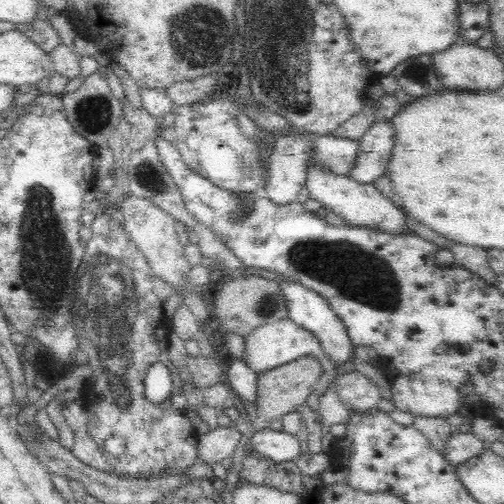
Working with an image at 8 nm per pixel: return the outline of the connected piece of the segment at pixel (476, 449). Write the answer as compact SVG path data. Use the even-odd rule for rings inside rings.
M454 430L442 450L442 456L450 463L457 467L464 464L466 460L470 460L472 456L480 454L487 446L487 442L480 440L474 433L460 432Z

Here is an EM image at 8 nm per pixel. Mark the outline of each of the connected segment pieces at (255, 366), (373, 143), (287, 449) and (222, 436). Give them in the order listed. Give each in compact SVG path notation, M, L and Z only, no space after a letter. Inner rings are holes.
M288 317L258 326L248 336L244 336L243 345L246 349L244 361L242 362L244 368L251 370L255 374L289 364L303 357L314 357L314 359L318 359L318 362L322 363L324 372L328 372L330 375L334 372L335 364L325 354L318 337Z
M380 118L372 124L362 138L358 138L356 164L346 175L359 183L373 183L381 178L394 148L394 136L396 129L390 119Z
M266 428L253 434L247 450L274 462L284 462L300 456L301 447L303 444L296 434Z
M233 423L219 426L204 434L197 433L197 458L210 465L214 462L222 462L236 450L241 436L242 434L235 429Z

